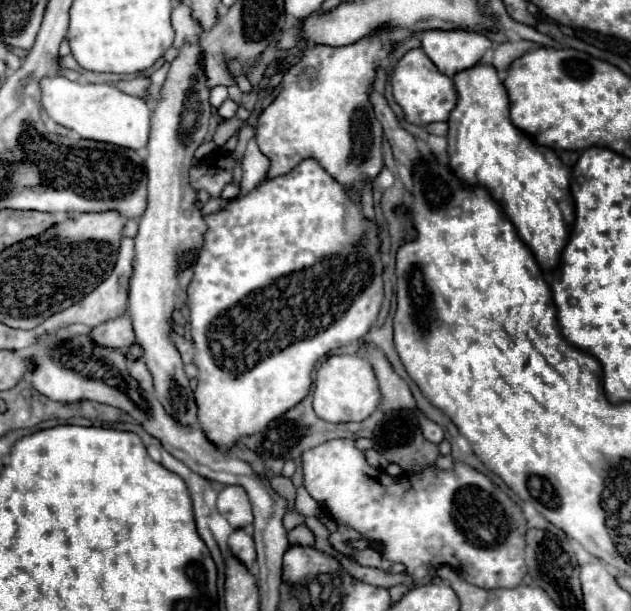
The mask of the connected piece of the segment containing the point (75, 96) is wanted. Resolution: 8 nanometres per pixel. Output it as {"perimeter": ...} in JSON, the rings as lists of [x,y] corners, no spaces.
{"perimeter":[[[61,77],[61,91],[55,93],[55,101],[41,103],[53,121],[77,131],[85,139],[105,141],[129,149],[141,149],[147,145],[151,121],[149,105],[139,97],[119,91],[113,85],[93,85],[93,83],[83,85]]]}

